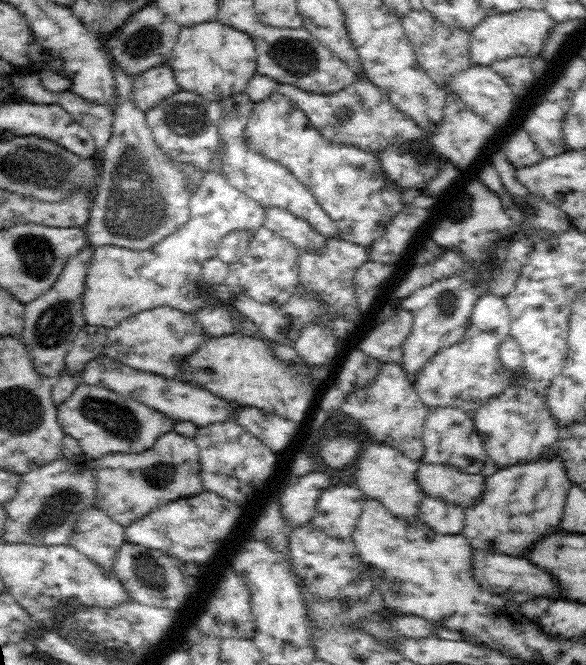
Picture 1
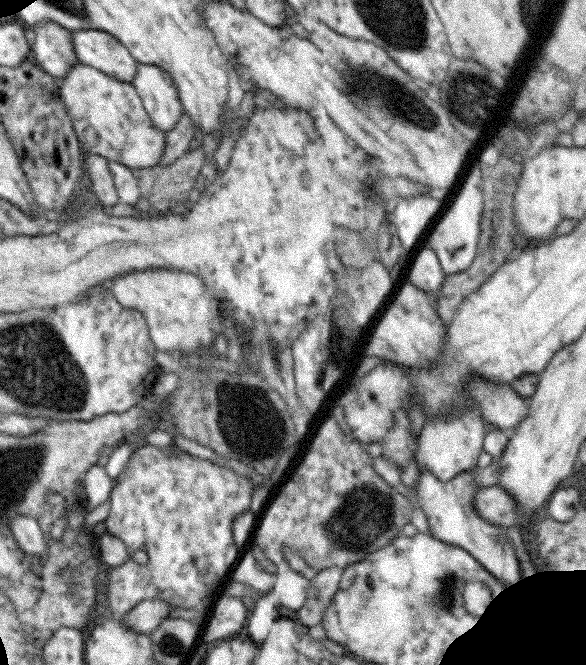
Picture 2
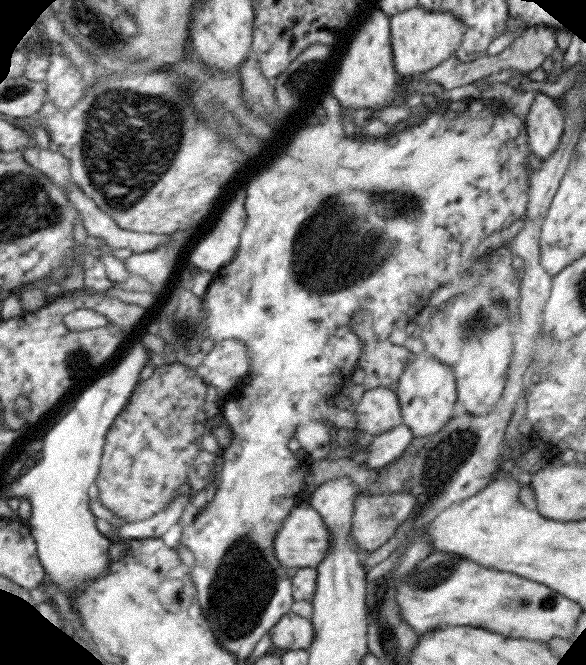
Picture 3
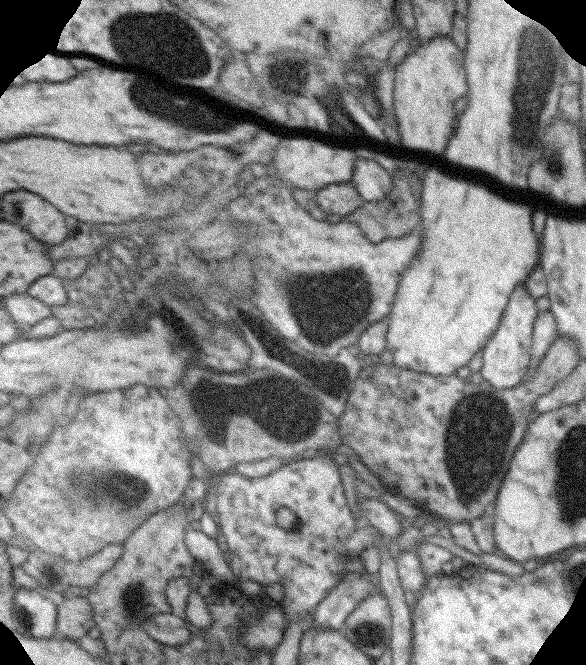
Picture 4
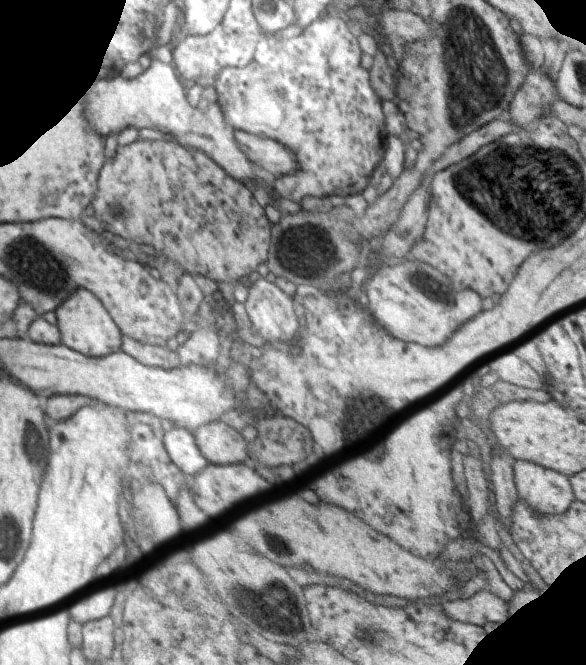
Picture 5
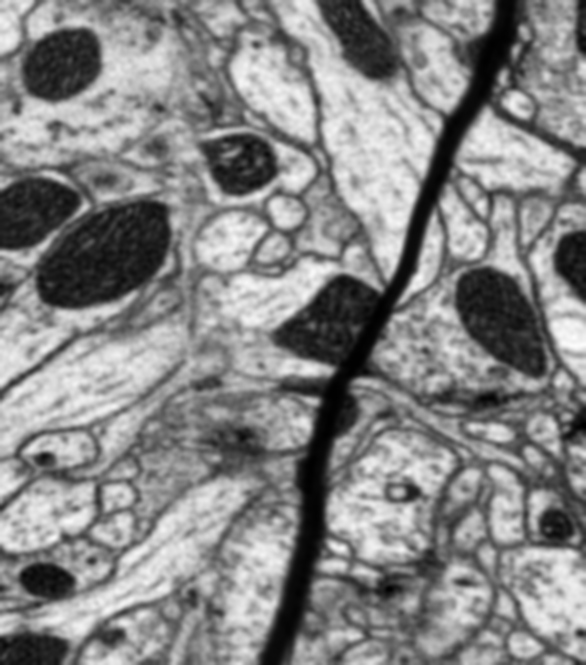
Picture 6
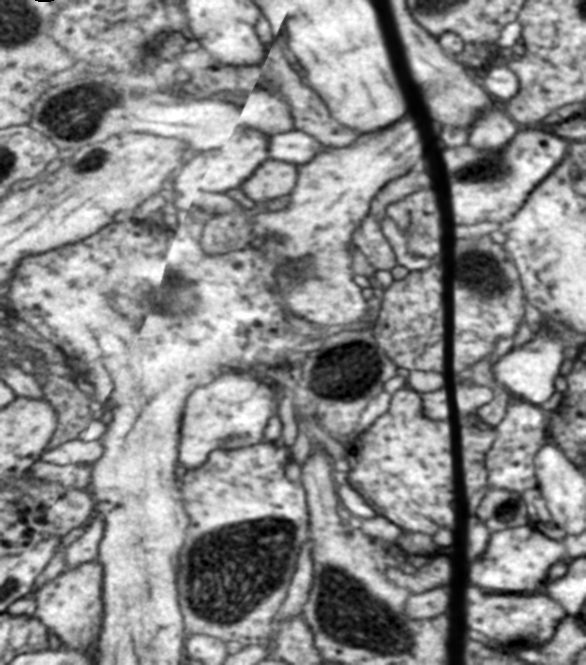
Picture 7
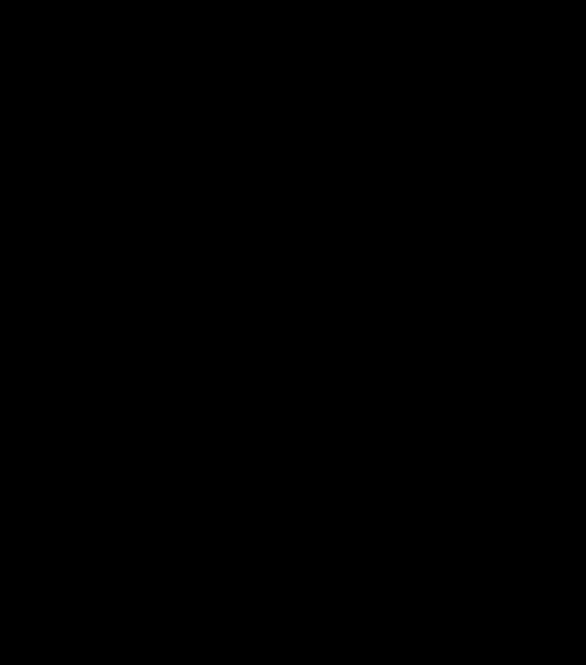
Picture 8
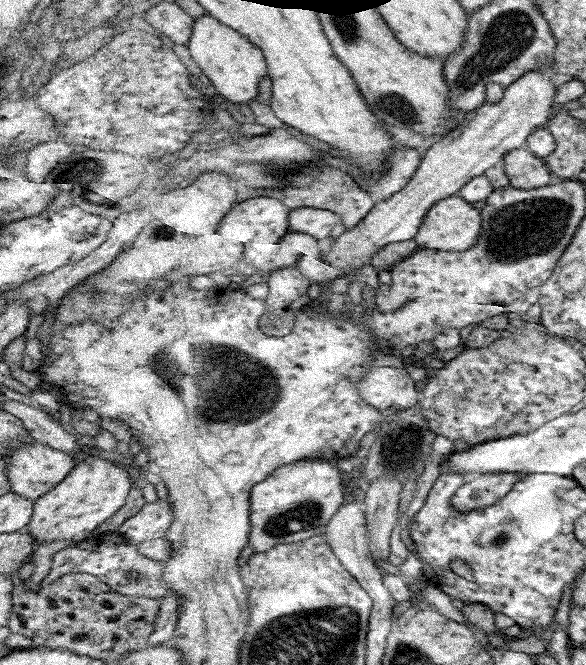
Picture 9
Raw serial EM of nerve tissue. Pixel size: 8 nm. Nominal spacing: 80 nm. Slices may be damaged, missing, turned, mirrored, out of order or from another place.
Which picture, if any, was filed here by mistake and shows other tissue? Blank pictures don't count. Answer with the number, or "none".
1

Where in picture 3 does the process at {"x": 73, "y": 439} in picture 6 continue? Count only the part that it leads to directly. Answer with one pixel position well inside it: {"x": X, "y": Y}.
{"x": 421, "y": 40}

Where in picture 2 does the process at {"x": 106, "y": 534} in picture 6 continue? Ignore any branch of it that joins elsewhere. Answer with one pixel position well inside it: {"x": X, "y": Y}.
{"x": 97, "y": 169}

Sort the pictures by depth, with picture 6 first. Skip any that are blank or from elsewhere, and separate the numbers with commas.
6, 4, 2, 7, 5, 9, 3

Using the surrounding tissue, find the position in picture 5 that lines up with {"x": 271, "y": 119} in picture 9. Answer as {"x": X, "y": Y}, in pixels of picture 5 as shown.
{"x": 126, "y": 546}

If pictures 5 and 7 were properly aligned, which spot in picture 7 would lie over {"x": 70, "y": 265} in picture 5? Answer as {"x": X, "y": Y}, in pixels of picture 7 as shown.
{"x": 462, "y": 195}

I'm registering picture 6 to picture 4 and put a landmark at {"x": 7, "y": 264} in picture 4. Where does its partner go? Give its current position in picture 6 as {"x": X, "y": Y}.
{"x": 69, "y": 503}

